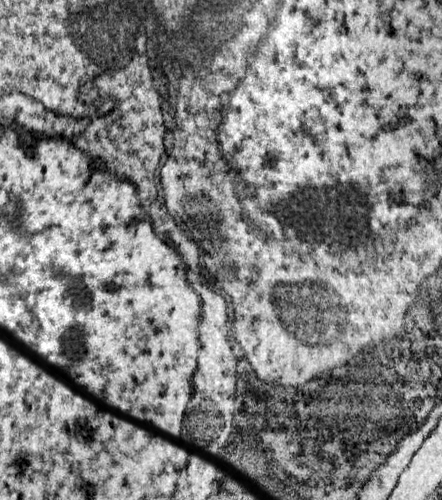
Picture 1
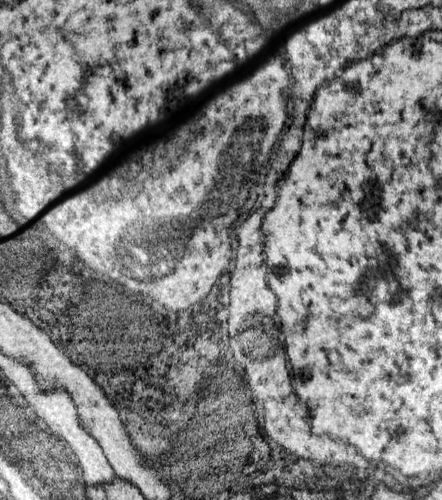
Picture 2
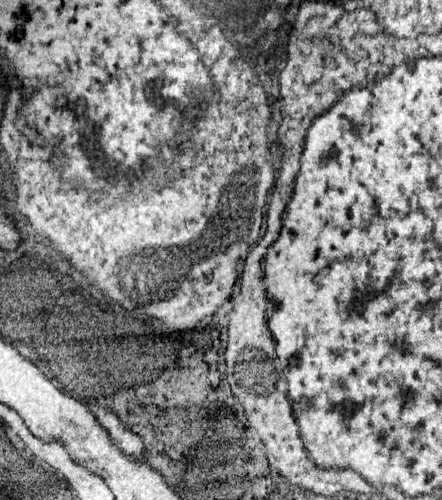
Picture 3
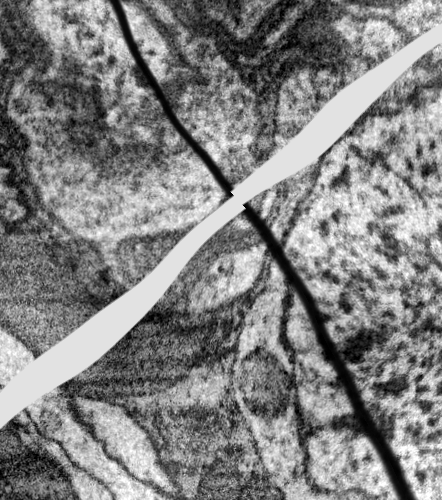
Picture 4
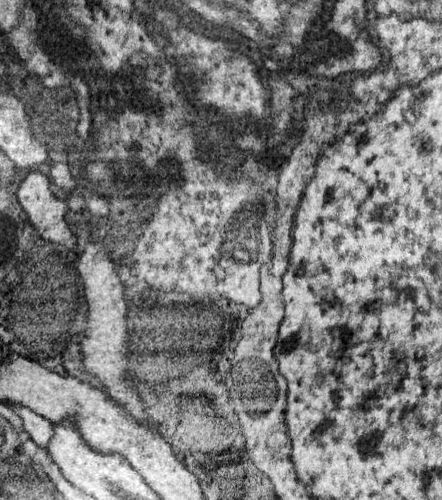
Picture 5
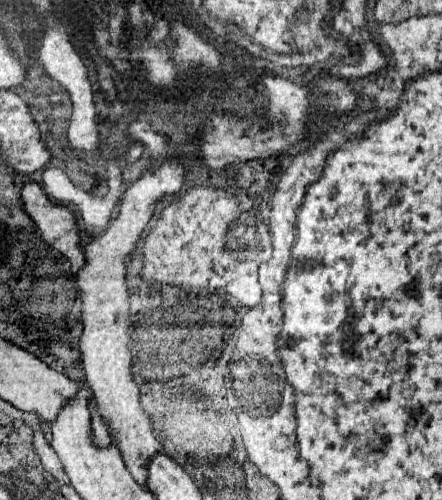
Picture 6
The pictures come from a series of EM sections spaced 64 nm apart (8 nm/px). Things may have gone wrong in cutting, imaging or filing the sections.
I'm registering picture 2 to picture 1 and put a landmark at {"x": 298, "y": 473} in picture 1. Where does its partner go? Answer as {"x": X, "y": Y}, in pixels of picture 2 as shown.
{"x": 167, "y": 406}

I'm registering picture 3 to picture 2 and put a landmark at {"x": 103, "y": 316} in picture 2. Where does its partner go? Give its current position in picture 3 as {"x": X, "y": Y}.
{"x": 93, "y": 342}

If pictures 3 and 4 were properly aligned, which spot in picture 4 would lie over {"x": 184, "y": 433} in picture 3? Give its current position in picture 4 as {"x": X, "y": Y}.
{"x": 187, "y": 445}

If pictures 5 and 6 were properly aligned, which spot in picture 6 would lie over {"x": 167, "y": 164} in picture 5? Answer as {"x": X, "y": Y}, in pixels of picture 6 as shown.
{"x": 168, "y": 167}

